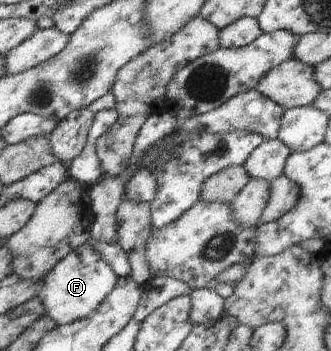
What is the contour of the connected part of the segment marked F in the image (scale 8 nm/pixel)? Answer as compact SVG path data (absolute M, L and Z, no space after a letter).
M87 243L77 247L75 251L70 251L43 277L37 297L43 304L45 313L55 320L57 325L70 324L93 314L113 291L117 280L118 277L109 264Z

